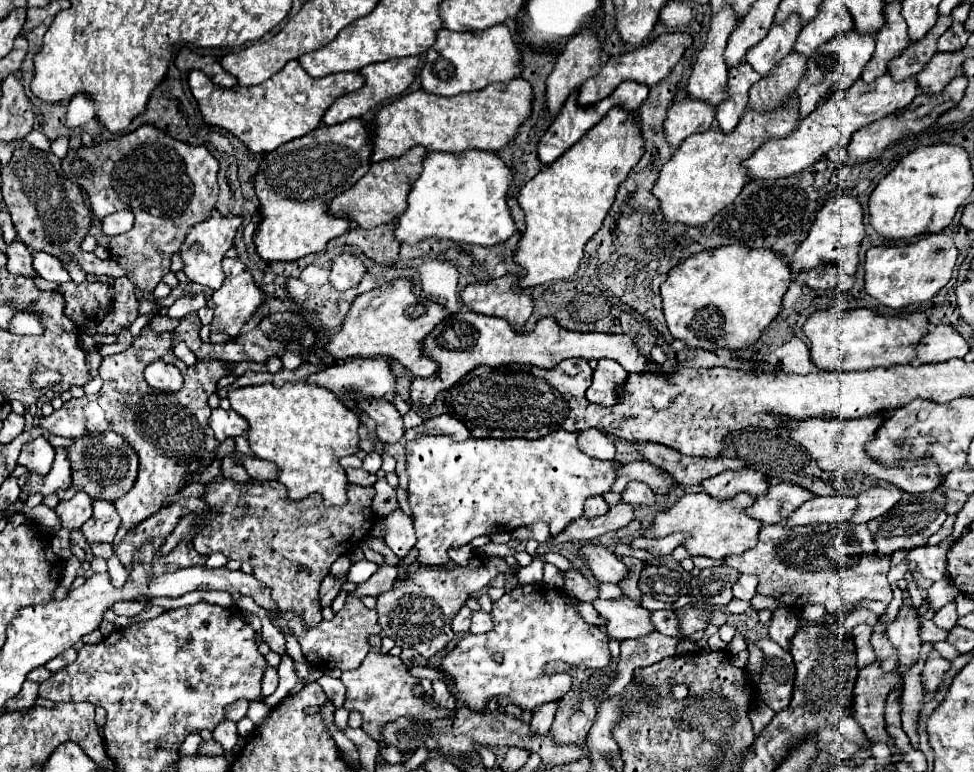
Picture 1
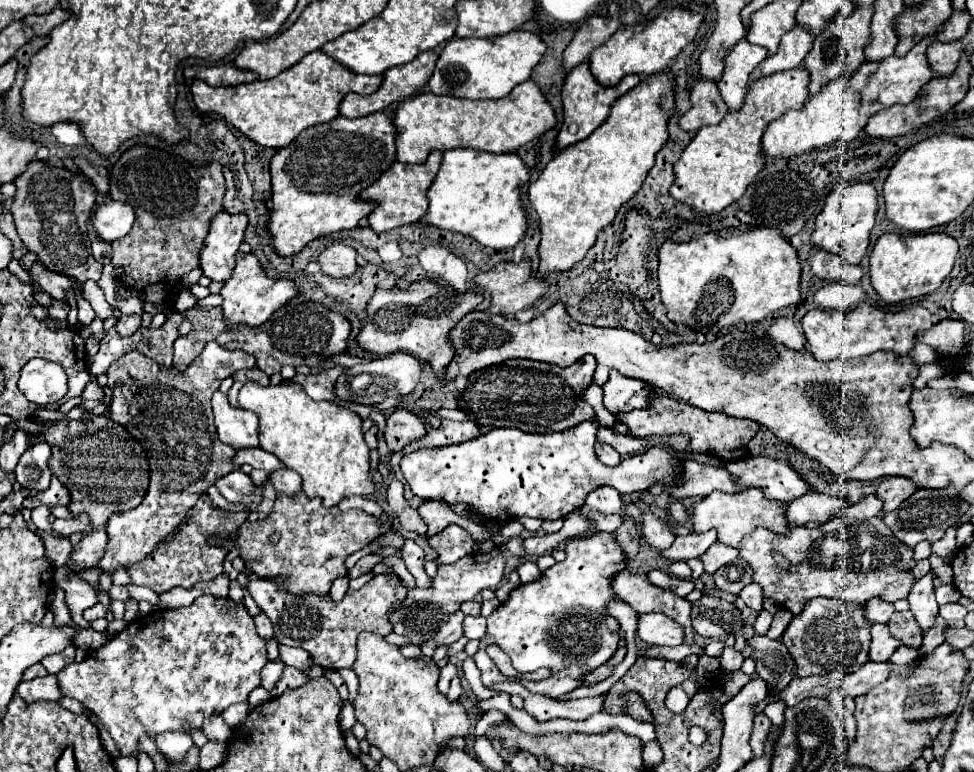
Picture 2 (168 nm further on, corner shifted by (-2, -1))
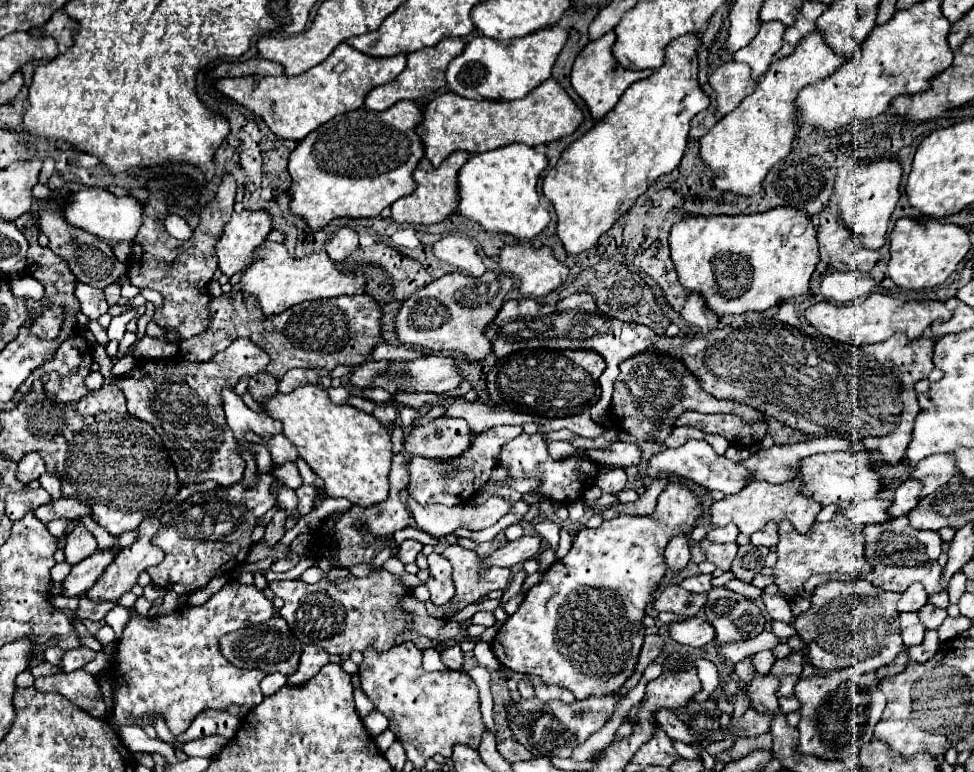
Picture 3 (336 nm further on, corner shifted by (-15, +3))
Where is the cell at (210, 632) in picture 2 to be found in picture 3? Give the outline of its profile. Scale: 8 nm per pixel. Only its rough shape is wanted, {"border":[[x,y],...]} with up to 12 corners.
{"border":[[254,584],[130,620],[112,726],[180,736],[208,708],[262,702],[220,636],[274,614]]}

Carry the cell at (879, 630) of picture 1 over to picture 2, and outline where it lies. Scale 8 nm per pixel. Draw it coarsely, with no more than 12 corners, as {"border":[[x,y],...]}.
{"border":[[895,612],[887,626],[909,648],[921,646],[911,612]]}

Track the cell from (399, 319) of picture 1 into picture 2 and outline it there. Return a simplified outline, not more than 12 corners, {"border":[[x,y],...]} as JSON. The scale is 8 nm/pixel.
{"border":[[429,278],[379,290],[357,346],[453,360],[449,330],[481,304]]}

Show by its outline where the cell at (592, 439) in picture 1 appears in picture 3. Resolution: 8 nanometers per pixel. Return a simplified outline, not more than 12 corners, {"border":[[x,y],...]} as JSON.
{"border":[[618,440],[606,450],[590,450],[598,464],[638,466],[642,450]]}

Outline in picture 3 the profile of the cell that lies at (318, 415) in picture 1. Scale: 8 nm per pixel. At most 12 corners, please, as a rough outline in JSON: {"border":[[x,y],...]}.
{"border":[[322,386],[262,404],[326,496],[388,498],[390,430]]}

